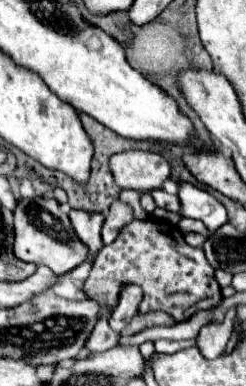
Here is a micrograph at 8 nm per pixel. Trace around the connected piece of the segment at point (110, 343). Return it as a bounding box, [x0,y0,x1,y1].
[86,318,120,352]

